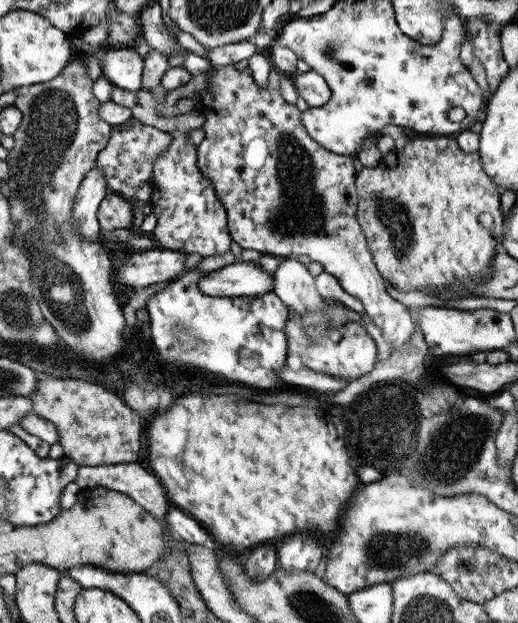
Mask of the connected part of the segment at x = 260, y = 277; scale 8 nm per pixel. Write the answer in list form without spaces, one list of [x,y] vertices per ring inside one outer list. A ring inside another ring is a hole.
[[[240,261],[203,273],[197,287],[209,297],[253,297],[273,292],[273,275],[256,263]]]

